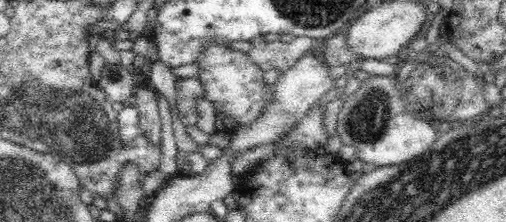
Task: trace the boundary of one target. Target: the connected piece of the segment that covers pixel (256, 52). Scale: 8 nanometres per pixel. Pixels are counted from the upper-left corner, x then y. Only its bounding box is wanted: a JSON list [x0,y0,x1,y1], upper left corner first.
[247,35,321,75]

